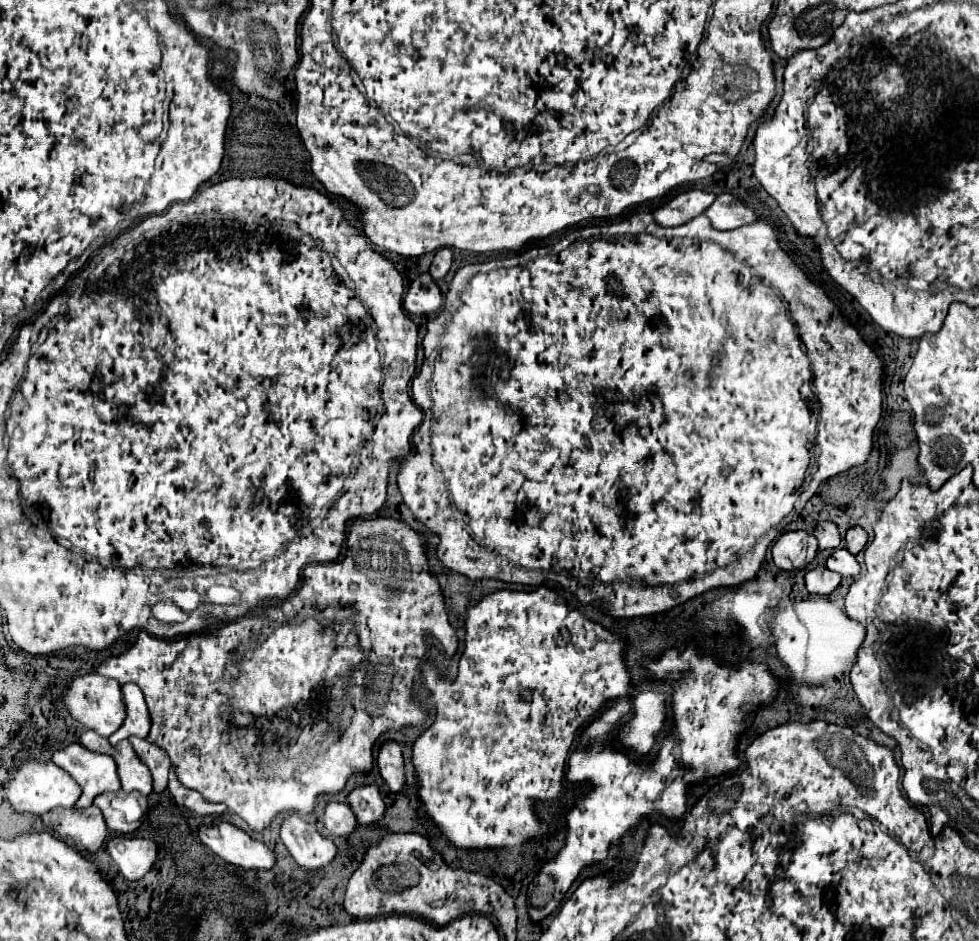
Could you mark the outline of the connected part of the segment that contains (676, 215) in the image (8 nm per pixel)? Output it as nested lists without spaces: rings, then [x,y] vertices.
[[[690,189],[679,193],[675,200],[671,200],[667,206],[661,206],[653,212],[653,218],[663,228],[675,228],[681,226],[695,216],[703,214],[715,200],[715,194],[709,194],[699,189]]]

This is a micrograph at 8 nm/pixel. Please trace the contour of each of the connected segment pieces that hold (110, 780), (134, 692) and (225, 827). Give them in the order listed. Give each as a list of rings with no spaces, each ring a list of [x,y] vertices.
[[[71,744],[53,754],[53,762],[71,774],[71,778],[81,786],[81,798],[75,808],[87,808],[93,804],[93,798],[103,792],[121,790],[117,778],[115,760],[107,754],[89,752],[83,744]]]
[[[129,682],[129,684],[121,686],[121,692],[123,692],[125,708],[127,708],[127,718],[121,724],[121,728],[111,734],[111,738],[109,738],[111,744],[117,744],[119,740],[125,740],[129,736],[145,738],[151,728],[151,718],[149,718],[141,688],[137,688],[133,682]]]
[[[219,822],[215,824],[215,828],[217,828],[217,836],[201,834],[201,842],[209,846],[217,856],[245,870],[273,868],[275,854],[263,842],[251,838],[247,832],[233,826],[231,822]]]

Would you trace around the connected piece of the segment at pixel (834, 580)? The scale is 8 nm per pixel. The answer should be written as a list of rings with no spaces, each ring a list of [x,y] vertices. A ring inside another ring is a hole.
[[[817,566],[805,574],[807,590],[811,594],[819,594],[819,596],[831,594],[839,586],[839,582],[841,582],[841,576],[837,572],[827,570],[825,566]]]

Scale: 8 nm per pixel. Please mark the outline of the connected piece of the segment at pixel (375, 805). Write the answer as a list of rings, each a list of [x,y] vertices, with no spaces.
[[[375,784],[357,786],[349,794],[347,800],[349,800],[349,806],[353,808],[359,824],[373,824],[373,822],[377,822],[383,816],[385,802],[381,800],[379,788]]]

